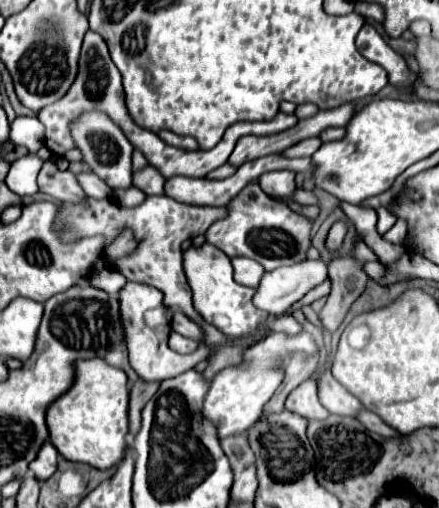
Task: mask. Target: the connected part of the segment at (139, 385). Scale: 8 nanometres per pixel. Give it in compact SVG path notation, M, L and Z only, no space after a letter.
M137 380L129 392L129 422L131 422L131 436L139 432L141 422L141 410L149 402L149 398L157 392L159 382L143 382Z

